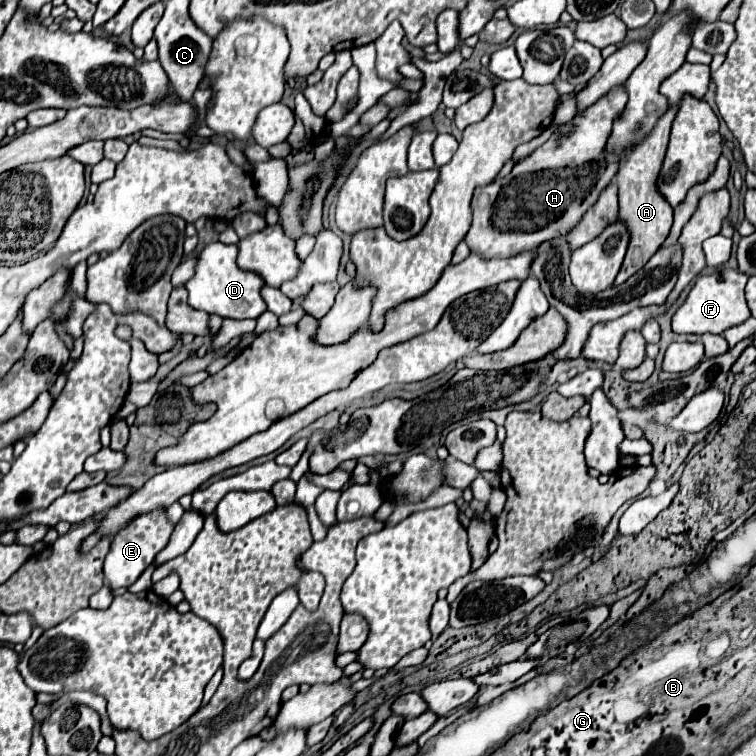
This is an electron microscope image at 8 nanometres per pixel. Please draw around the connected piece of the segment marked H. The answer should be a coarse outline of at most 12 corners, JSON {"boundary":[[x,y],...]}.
{"boundary":[[623,86],[475,190],[465,236],[507,258],[569,232],[617,172]]}

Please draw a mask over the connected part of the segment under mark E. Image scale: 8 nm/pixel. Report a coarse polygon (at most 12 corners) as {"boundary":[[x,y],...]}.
{"boundary":[[163,510],[141,514],[111,540],[103,566],[113,590],[131,586],[167,546]]}

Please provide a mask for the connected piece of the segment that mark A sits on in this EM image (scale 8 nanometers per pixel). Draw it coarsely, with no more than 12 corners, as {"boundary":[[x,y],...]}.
{"boundary":[[677,106],[619,166],[629,248],[615,284],[669,234],[673,208],[657,188]]}

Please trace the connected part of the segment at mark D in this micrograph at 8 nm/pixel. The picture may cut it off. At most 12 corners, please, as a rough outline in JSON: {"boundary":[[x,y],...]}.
{"boundary":[[213,242],[185,284],[195,310],[259,318],[265,280]]}

